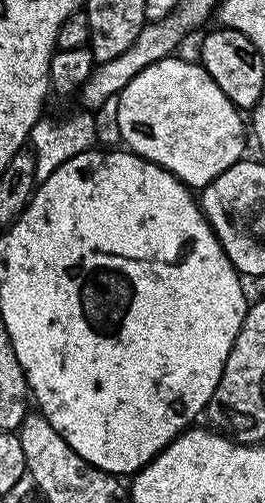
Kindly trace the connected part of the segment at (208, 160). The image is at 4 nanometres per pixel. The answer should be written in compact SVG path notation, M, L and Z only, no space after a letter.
M177 59L155 62L142 68L139 74L135 74L135 78L131 78L131 82L127 82L127 86L115 100L115 125L122 130L122 141L128 151L165 168L182 180L190 190L200 190L246 155L247 124L246 121L245 124L241 121L242 113L231 102L231 98L227 98L227 94L223 94L223 90L215 86L211 74L207 74L200 63L193 61L192 64L189 60Z

